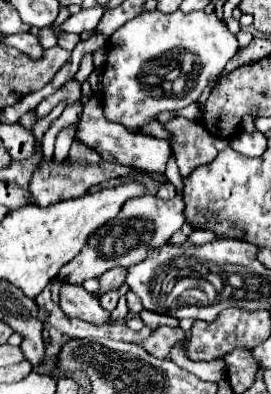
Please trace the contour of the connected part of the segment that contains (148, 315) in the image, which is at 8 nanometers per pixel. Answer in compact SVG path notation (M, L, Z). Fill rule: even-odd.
M143 309L139 317L141 317L143 323L145 323L147 327L151 327L151 329L157 329L157 327L161 327L161 325L179 327L179 319L173 319L173 317L169 317L169 315L161 315L161 313L155 313L155 311Z

